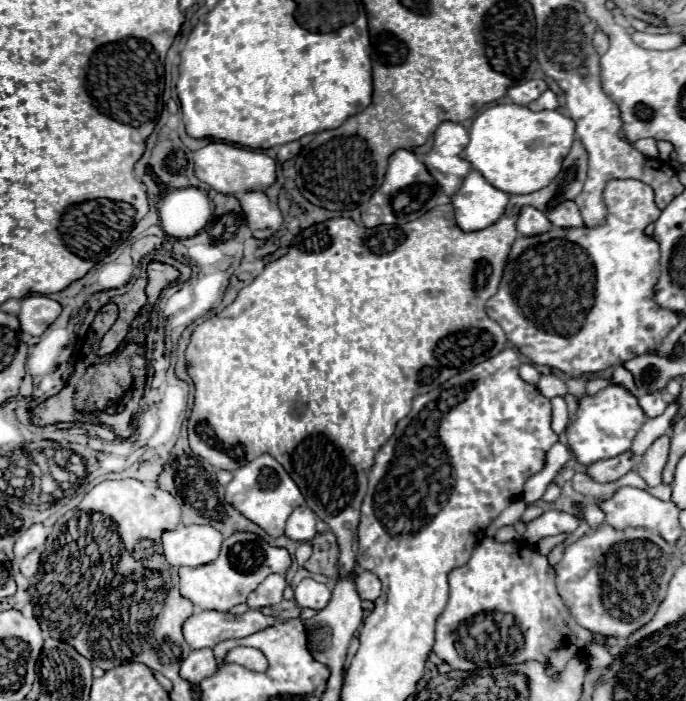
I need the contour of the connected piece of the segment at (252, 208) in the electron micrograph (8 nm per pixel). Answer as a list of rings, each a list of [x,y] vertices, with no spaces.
[[[246,191],[238,195],[238,201],[246,213],[248,227],[256,239],[272,237],[282,225],[280,209],[264,195],[264,191]]]

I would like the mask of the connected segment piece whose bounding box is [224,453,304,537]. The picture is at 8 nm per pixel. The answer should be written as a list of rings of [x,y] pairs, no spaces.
[[[268,453],[256,457],[254,461],[246,463],[244,467],[234,471],[232,481],[224,487],[224,499],[240,511],[244,517],[260,525],[268,535],[280,537],[284,535],[284,525],[292,509],[304,505],[304,497],[292,477],[284,471],[284,467]]]

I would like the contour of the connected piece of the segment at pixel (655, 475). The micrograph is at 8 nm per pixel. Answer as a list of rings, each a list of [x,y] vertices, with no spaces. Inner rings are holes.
[[[662,435],[638,459],[636,471],[646,481],[648,487],[656,487],[656,485],[662,483],[662,469],[664,469],[666,461],[668,461],[668,449],[670,449],[670,437]]]

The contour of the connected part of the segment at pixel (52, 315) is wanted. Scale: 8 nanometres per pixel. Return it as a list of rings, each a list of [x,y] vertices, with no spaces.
[[[28,295],[22,299],[18,319],[24,333],[42,335],[46,327],[58,319],[60,313],[62,313],[62,307],[58,301],[46,295]]]

